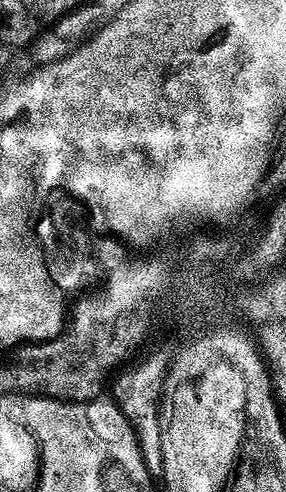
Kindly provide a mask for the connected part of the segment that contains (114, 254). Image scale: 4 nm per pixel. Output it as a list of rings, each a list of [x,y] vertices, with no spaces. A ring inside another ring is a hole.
[[[52,188],[51,194],[47,196],[43,207],[43,214],[36,221],[36,239],[43,250],[44,265],[51,280],[55,282],[60,291],[66,294],[80,292],[88,286],[89,283],[98,282],[99,279],[106,278],[118,266],[118,248],[112,242],[106,242],[102,236],[97,233],[94,236],[82,234],[82,238],[76,238],[76,250],[74,246],[74,236],[56,236],[56,228],[70,228],[70,222],[74,222],[78,217],[79,204],[71,200],[67,194],[67,189]]]

